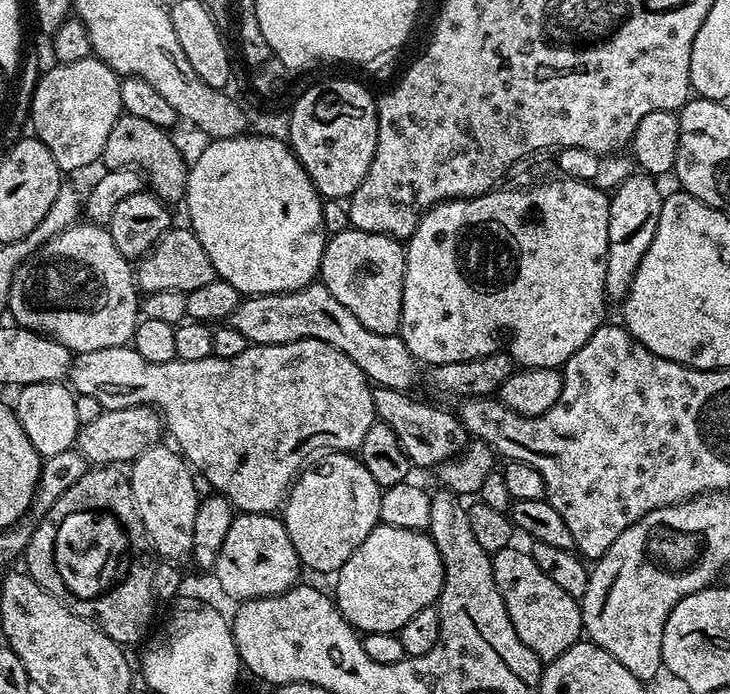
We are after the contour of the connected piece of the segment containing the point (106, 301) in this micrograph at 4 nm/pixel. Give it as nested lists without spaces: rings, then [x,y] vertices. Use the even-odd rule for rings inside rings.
[[[77,222],[71,228],[67,228],[64,232],[59,232],[54,238],[50,238],[50,242],[46,242],[28,260],[20,263],[10,286],[8,312],[10,316],[16,319],[13,321],[17,325],[34,326],[35,331],[51,336],[59,344],[66,345],[74,354],[79,354],[81,352],[89,352],[90,350],[106,350],[110,346],[125,347],[131,341],[133,334],[136,333],[136,325],[142,316],[142,300],[138,295],[138,285],[133,265],[122,254],[122,250],[118,250],[118,246],[114,246],[114,238],[110,238],[107,227],[103,224]]]

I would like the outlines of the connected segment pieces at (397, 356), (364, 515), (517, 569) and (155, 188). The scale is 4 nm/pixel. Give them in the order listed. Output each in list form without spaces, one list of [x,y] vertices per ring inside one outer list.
[[[319,282],[307,284],[305,288],[293,292],[275,292],[241,299],[240,305],[229,314],[226,323],[234,330],[238,330],[238,334],[242,334],[242,338],[246,338],[249,345],[285,344],[299,340],[326,342],[342,350],[342,354],[346,354],[350,362],[358,365],[362,374],[367,376],[373,385],[392,388],[397,394],[404,394],[407,388],[412,388],[416,384],[418,361],[410,354],[410,350],[399,335],[374,334],[374,330],[366,330],[366,326],[362,326],[362,322],[358,322],[358,318],[354,318],[354,314],[350,314],[350,310],[346,310],[346,306],[342,306],[342,302],[338,302],[338,298],[334,298],[334,294],[330,294],[330,290],[326,290],[326,286]]]
[[[328,450],[324,457],[316,465],[305,467],[300,475],[292,481],[287,496],[282,505],[282,519],[286,526],[286,534],[290,534],[290,542],[294,542],[294,550],[298,554],[301,565],[305,569],[313,568],[316,572],[329,572],[335,574],[366,542],[370,530],[374,530],[380,523],[380,494],[381,487],[374,482],[370,470],[361,462],[359,455],[351,452],[337,452]]]
[[[509,546],[498,550],[492,556],[494,582],[498,586],[498,594],[502,594],[502,602],[506,602],[506,614],[510,614],[510,622],[514,630],[518,630],[518,638],[534,650],[541,662],[558,658],[570,646],[574,646],[582,636],[584,623],[580,617],[580,605],[566,590],[560,589],[542,570],[538,570],[538,562],[534,562],[531,551],[524,552],[517,546]]]
[[[122,114],[118,122],[114,122],[114,130],[110,130],[110,138],[106,138],[106,146],[102,157],[105,169],[139,168],[146,177],[147,187],[165,205],[173,206],[185,199],[188,190],[189,161],[184,161],[180,148],[168,137],[163,128],[154,126],[154,122],[146,122],[143,118],[134,118]]]

